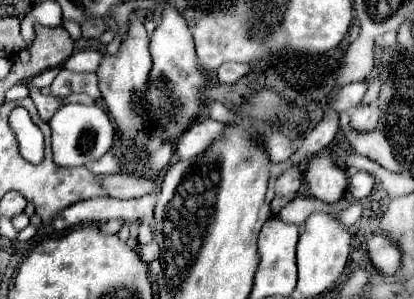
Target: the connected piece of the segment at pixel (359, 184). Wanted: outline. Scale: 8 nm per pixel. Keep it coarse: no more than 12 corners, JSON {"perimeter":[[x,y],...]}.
{"perimeter":[[368,172],[350,176],[350,194],[356,200],[366,198],[374,188]]}

